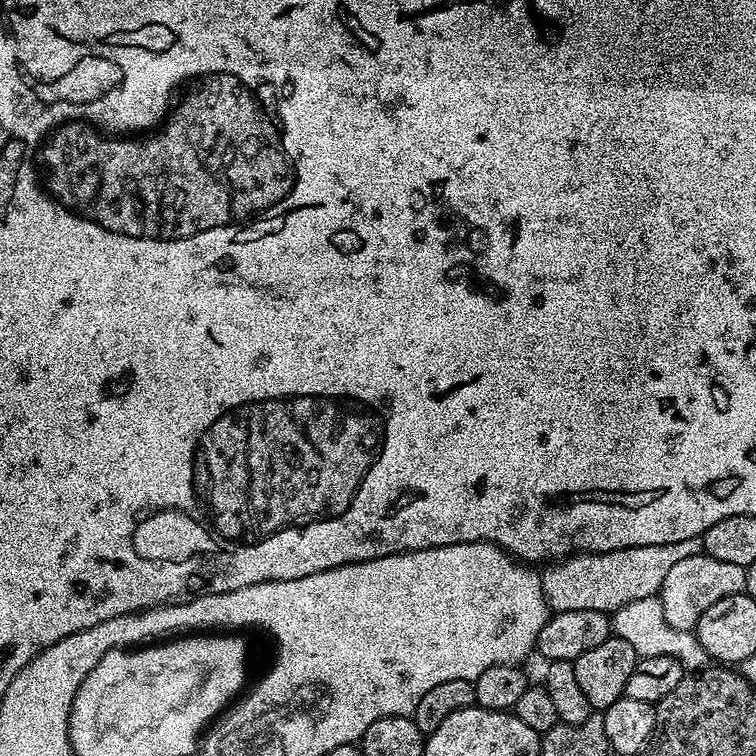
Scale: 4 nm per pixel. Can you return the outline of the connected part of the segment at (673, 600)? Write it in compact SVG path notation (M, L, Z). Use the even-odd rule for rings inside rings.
M703 554L682 558L666 574L666 582L662 582L658 599L660 615L665 625L675 632L690 632L696 624L714 606L714 602L722 602L727 596L738 596L744 592L746 574L742 566L734 566L734 562L720 562L718 558L710 558Z

